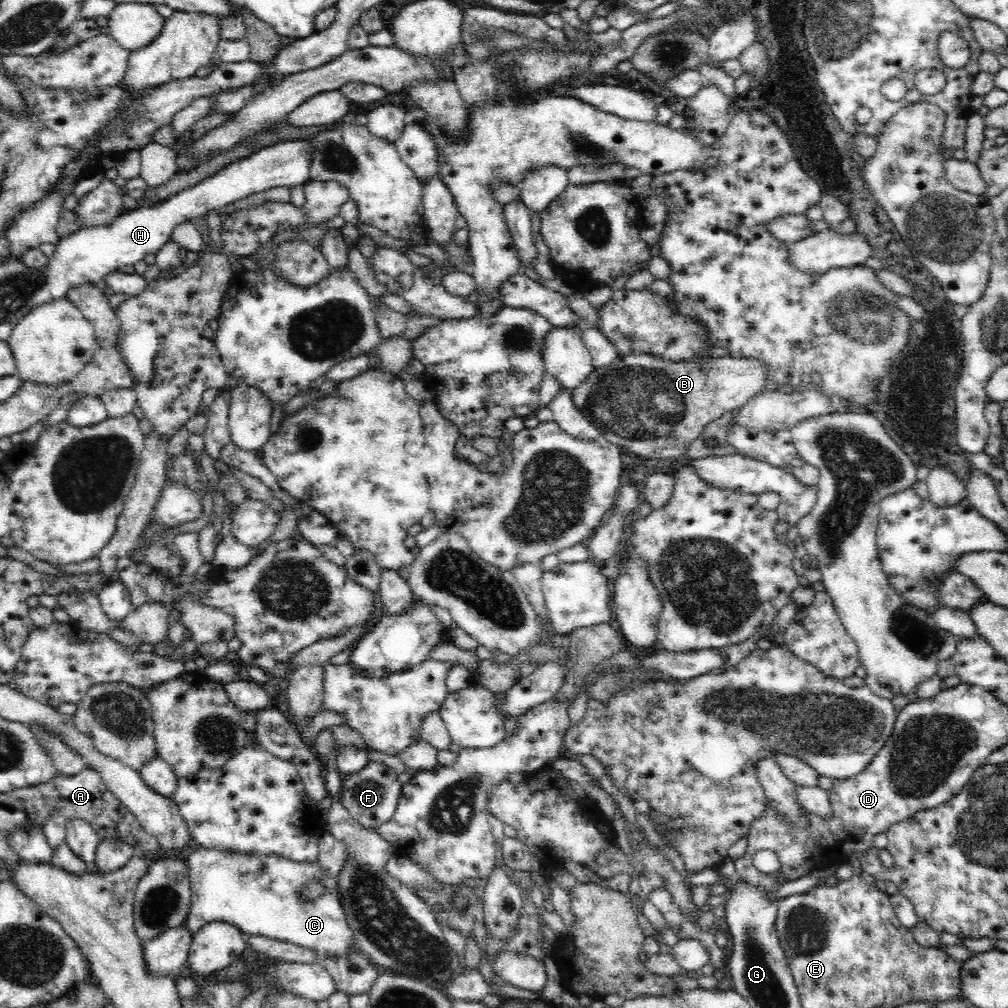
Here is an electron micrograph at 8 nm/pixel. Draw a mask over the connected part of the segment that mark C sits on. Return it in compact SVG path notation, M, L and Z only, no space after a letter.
M198 848L186 861L189 867L192 894L190 908L183 928L196 934L207 922L226 921L234 923L243 934L264 936L276 941L292 943L312 949L320 955L335 955L348 949L358 948L347 929L340 899L336 889L337 877L324 877L318 864L292 862L279 856L258 854L238 856L229 852L218 852L209 848Z

